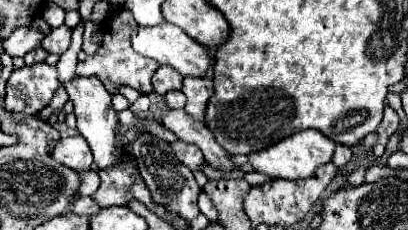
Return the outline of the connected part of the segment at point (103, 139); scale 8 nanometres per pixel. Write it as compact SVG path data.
M74 75L70 81L64 83L64 89L68 93L68 99L74 103L74 113L78 119L78 131L82 133L82 137L88 141L92 153L94 153L94 161L98 163L100 169L106 169L110 165L114 165L124 149L120 149L116 145L116 127L118 127L118 115L112 109L112 95L106 91L106 87L100 83L100 79L96 77L80 77Z

